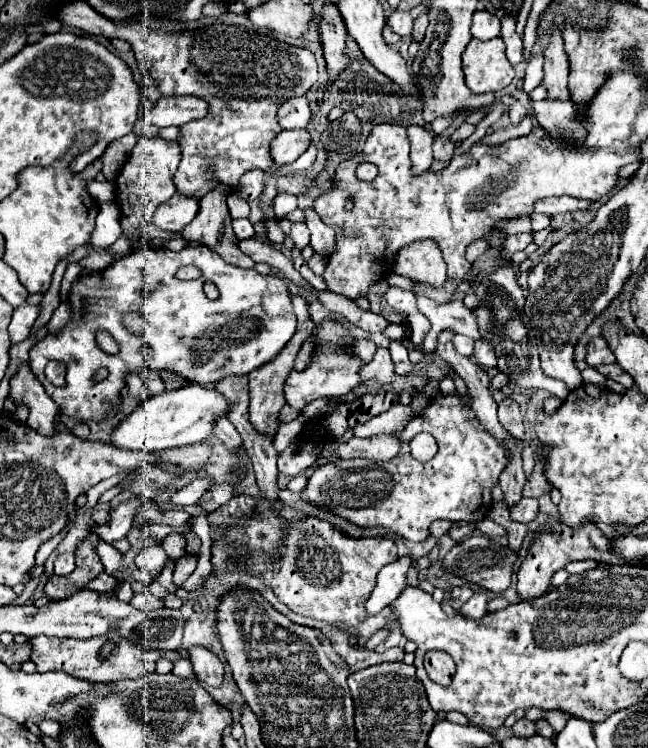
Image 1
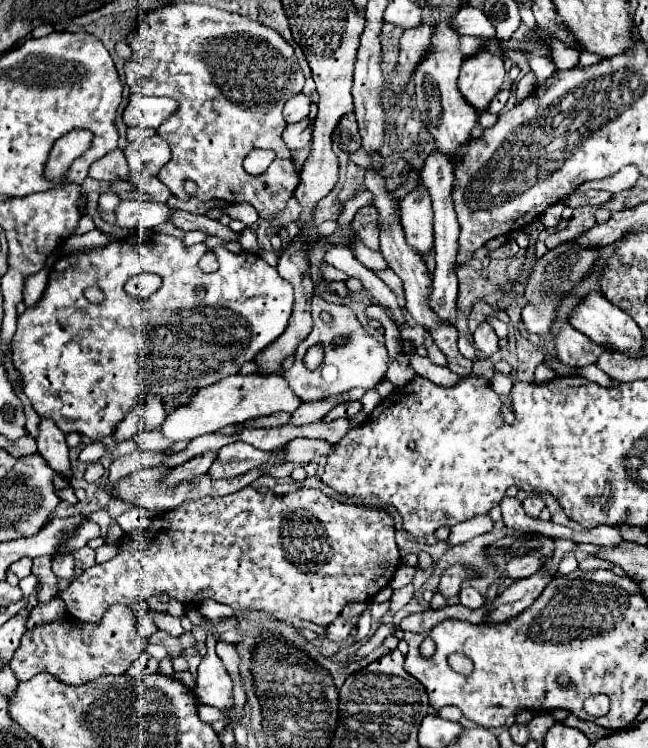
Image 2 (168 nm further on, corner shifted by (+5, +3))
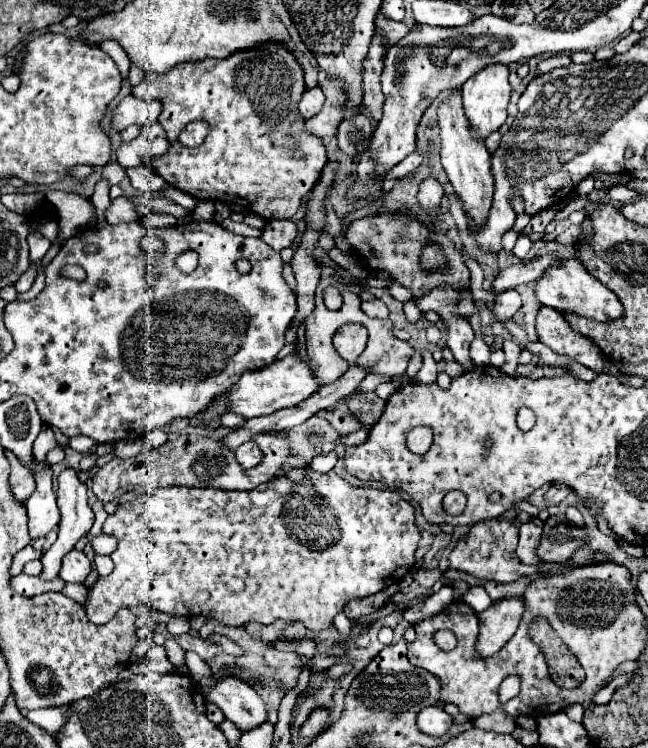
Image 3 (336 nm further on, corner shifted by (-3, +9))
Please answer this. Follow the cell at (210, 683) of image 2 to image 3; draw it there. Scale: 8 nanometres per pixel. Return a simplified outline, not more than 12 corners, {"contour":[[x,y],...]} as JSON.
{"contour":[[237,678],[213,686],[207,698],[241,732],[267,722],[265,702]]}

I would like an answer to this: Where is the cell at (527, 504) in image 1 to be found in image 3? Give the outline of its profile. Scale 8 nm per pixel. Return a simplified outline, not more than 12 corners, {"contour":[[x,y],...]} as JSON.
{"contour":[[551,484],[545,494],[549,506],[559,504],[571,492],[567,484]]}

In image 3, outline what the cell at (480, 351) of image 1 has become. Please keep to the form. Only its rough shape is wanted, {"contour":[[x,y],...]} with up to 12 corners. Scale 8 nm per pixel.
{"contour":[[505,290],[495,298],[493,314],[509,320],[519,308],[517,290]]}

